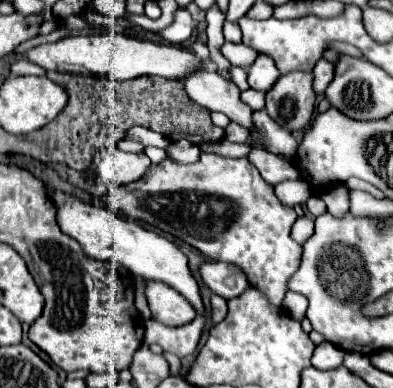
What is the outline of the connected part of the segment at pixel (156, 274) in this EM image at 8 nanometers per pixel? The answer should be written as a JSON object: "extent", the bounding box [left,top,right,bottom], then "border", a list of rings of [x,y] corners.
{"extent":[52,192,204,316],"border":[[[52,192],[52,198],[58,204],[58,224],[62,232],[76,238],[82,244],[86,256],[94,260],[114,260],[144,280],[168,284],[170,288],[178,290],[196,308],[200,316],[204,316],[204,304],[200,298],[198,284],[188,268],[188,258],[180,252],[180,248],[174,242],[142,228],[134,220],[126,220],[112,214],[108,208],[96,208],[80,202],[78,198],[58,192]]]}

